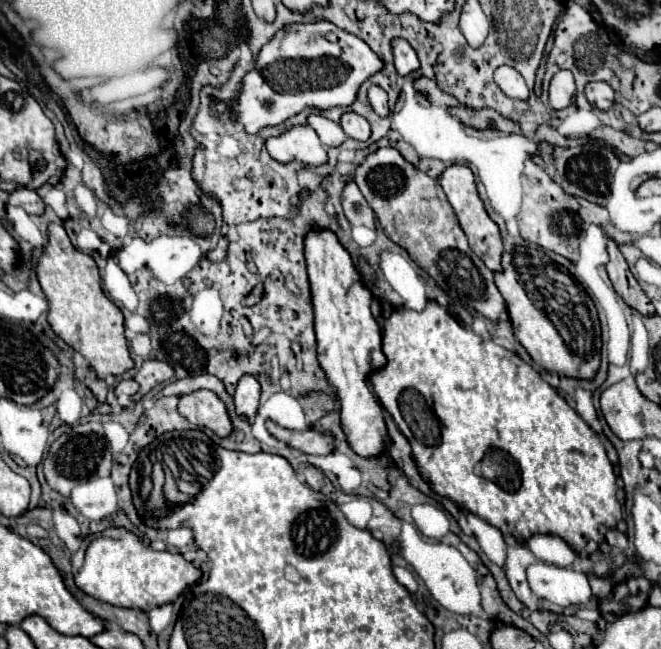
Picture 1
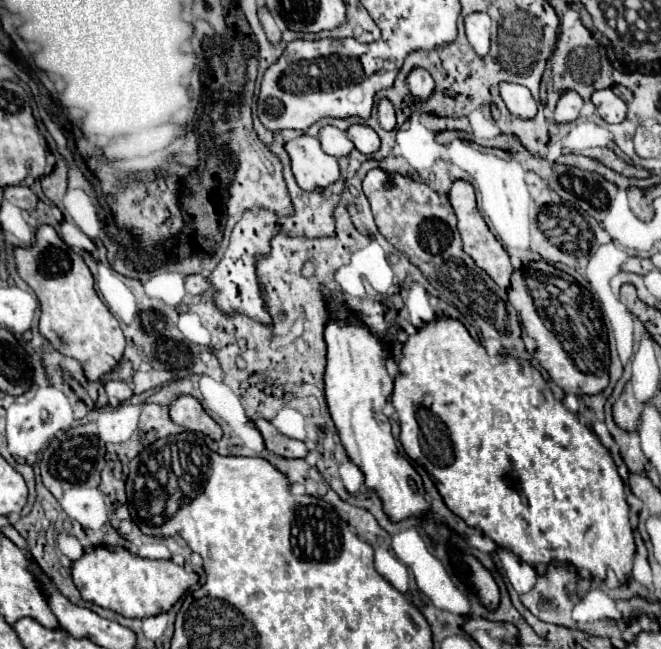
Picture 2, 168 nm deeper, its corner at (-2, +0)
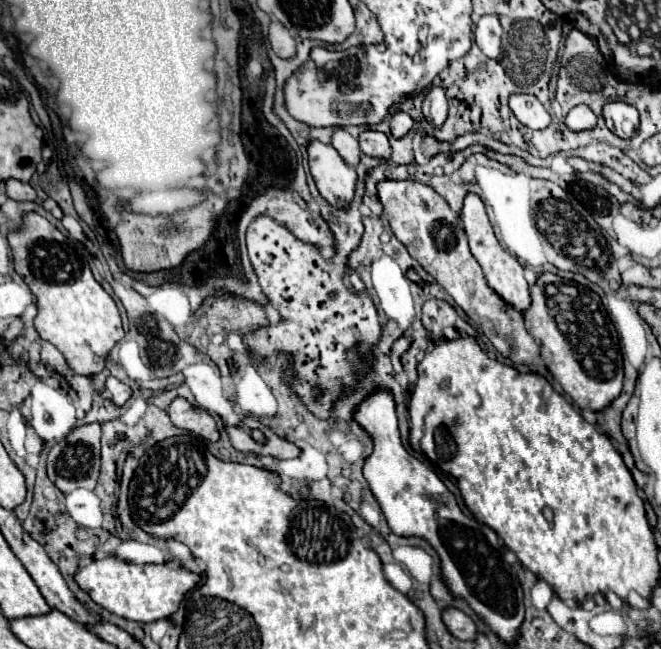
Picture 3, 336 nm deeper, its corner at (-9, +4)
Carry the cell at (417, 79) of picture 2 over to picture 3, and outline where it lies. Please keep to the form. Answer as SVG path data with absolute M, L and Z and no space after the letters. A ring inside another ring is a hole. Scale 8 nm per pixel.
M431 86L423 98L423 116L435 124L441 126L447 118L447 98L445 90L439 86Z

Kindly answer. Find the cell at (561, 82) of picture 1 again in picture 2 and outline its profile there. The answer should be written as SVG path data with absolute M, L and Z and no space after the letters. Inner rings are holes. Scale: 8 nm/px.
M566 92L556 106L554 118L558 124L566 124L566 122L574 122L580 116L580 108L584 106L584 100L580 96L576 96L576 92Z

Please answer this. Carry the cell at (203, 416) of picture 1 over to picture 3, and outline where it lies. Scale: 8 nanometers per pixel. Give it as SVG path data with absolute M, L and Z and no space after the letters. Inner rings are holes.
M175 398L171 402L171 406L167 408L167 414L171 416L171 422L177 428L189 430L193 434L199 434L211 442L219 440L219 430L217 430L217 422L213 420L213 416L197 406L193 406L191 402L187 402L185 398Z

